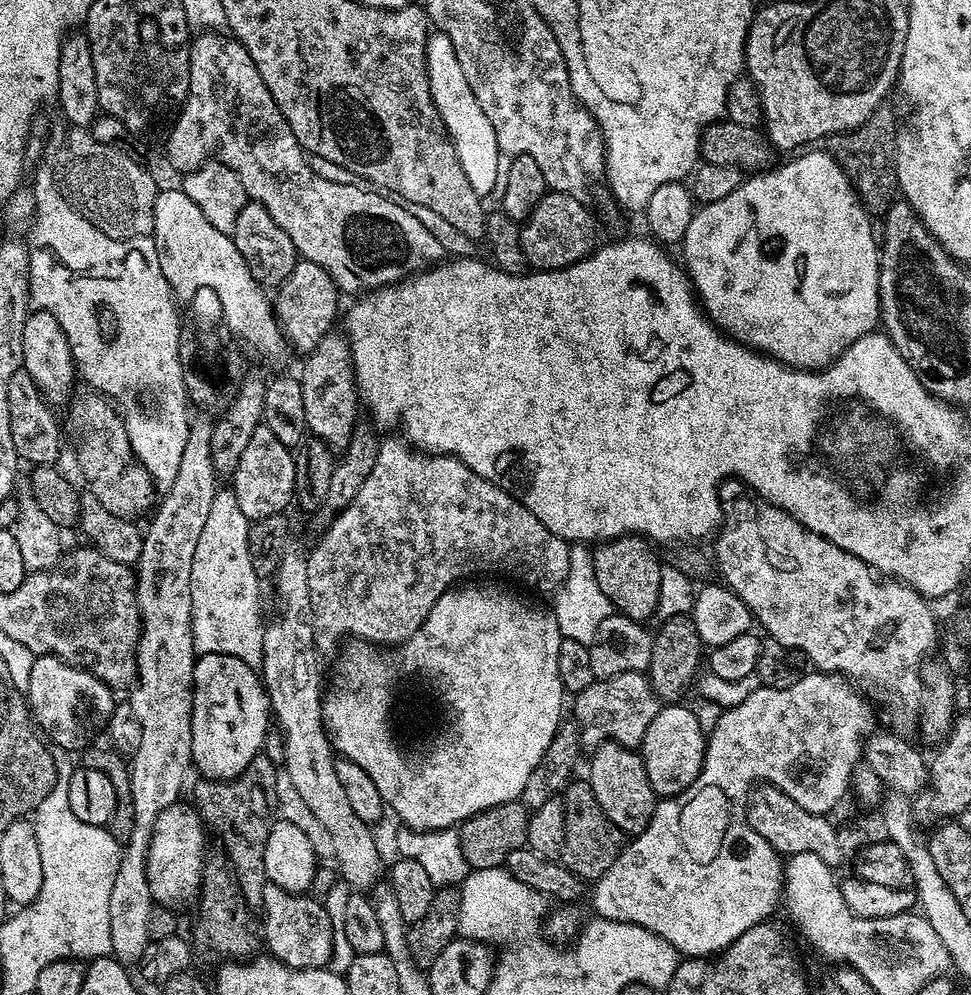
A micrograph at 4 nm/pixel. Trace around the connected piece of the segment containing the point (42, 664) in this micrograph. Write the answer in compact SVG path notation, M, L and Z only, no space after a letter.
M37 655L32 661L26 693L28 710L32 713L37 729L65 753L72 754L75 748L87 749L93 743L92 731L99 724L104 726L109 723L114 707L112 696L113 689L99 678L83 668L75 668L73 664L59 660L56 656Z

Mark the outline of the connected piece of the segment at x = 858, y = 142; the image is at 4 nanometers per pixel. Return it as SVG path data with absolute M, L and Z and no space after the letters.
M881 106L872 113L872 117L860 128L831 137L830 155L848 176L848 181L856 189L860 203L869 213L883 214L897 199L898 185L896 182L896 130L898 116Z

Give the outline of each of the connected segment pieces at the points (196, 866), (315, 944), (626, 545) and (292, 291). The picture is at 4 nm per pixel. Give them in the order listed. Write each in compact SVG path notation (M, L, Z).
M177 802L158 814L145 862L150 894L157 905L180 910L183 904L190 903L192 899L193 903L200 896L206 853L204 832L206 825L191 803Z
M271 882L265 883L262 897L262 909L264 908L264 936L268 939L268 948L275 959L289 964L291 968L322 968L329 962L332 956L332 938L334 931L330 914L324 908L319 899L311 900L311 895L288 892Z
M635 534L617 536L614 540L601 543L600 548L592 552L594 570L597 572L598 585L602 592L612 601L612 607L619 615L628 616L631 620L648 622L648 619L657 615L659 606L659 582L661 561L656 561L656 556L651 552L649 541Z
M300 258L290 278L279 285L277 296L274 296L274 311L276 319L284 333L284 339L303 354L310 354L326 333L333 331L336 311L340 308L341 293L336 287L334 278L325 268L314 262Z

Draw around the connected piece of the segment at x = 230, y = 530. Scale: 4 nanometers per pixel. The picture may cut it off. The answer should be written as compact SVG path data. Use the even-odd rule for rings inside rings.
M220 490L206 526L200 547L194 554L192 583L192 637L197 653L226 654L259 669L264 663L265 621L260 621L260 584L254 574L248 549L250 521L231 490Z

